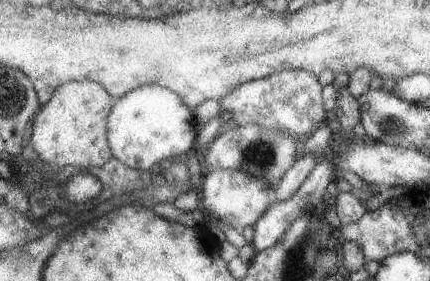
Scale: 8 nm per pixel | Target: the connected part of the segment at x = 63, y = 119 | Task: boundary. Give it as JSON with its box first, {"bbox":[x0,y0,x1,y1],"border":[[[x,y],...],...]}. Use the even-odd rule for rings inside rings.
{"bbox":[27,81,116,171],"border":[[[70,81],[54,93],[54,97],[42,107],[42,113],[34,116],[27,142],[33,145],[38,157],[48,165],[60,167],[74,166],[81,171],[90,171],[91,168],[101,168],[113,159],[113,151],[109,144],[109,115],[116,105],[116,97],[112,97],[102,85],[94,81]]]}

